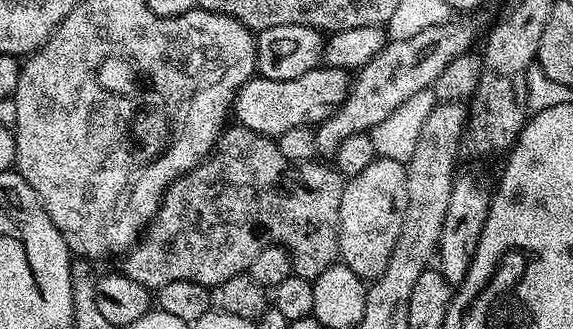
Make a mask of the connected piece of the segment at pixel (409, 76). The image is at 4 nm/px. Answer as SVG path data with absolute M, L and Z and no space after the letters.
M451 20L438 26L424 28L410 34L407 38L387 41L379 54L372 56L368 64L353 75L348 96L340 108L330 118L319 122L314 130L314 139L318 145L318 154L333 156L348 136L365 134L380 120L392 116L404 100L416 96L416 92L430 90L434 81L456 60L456 56L467 53L474 42L474 26L470 22Z

